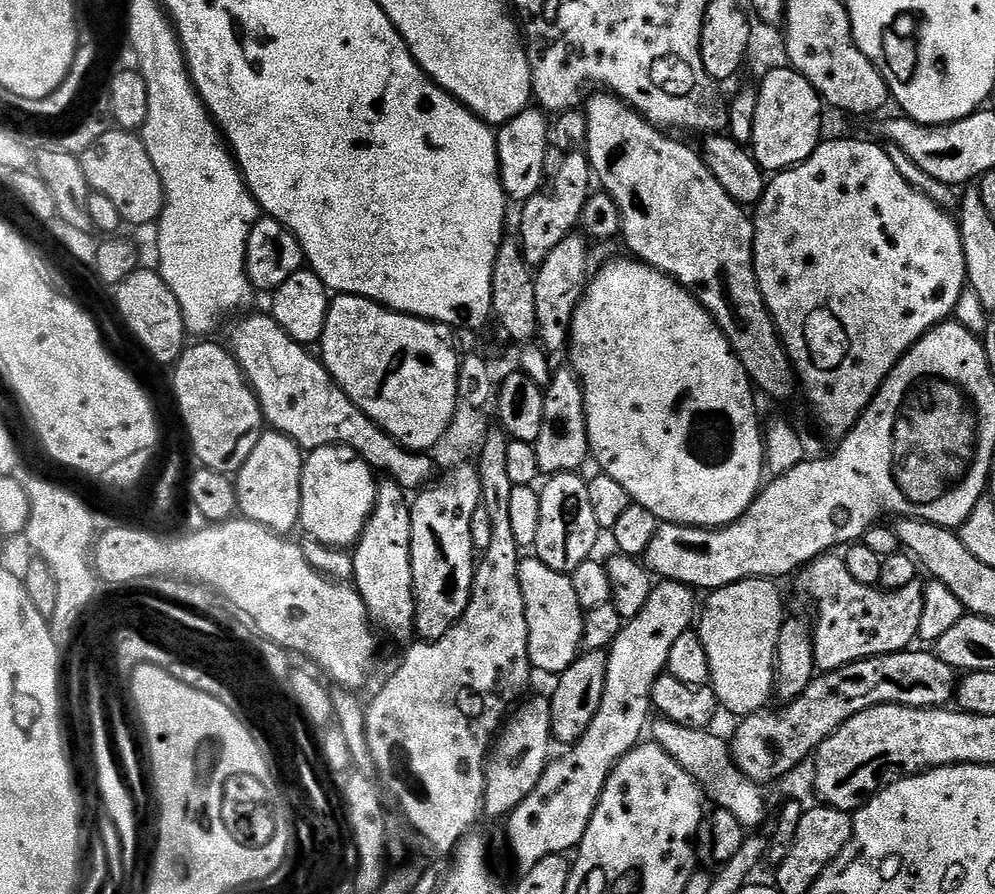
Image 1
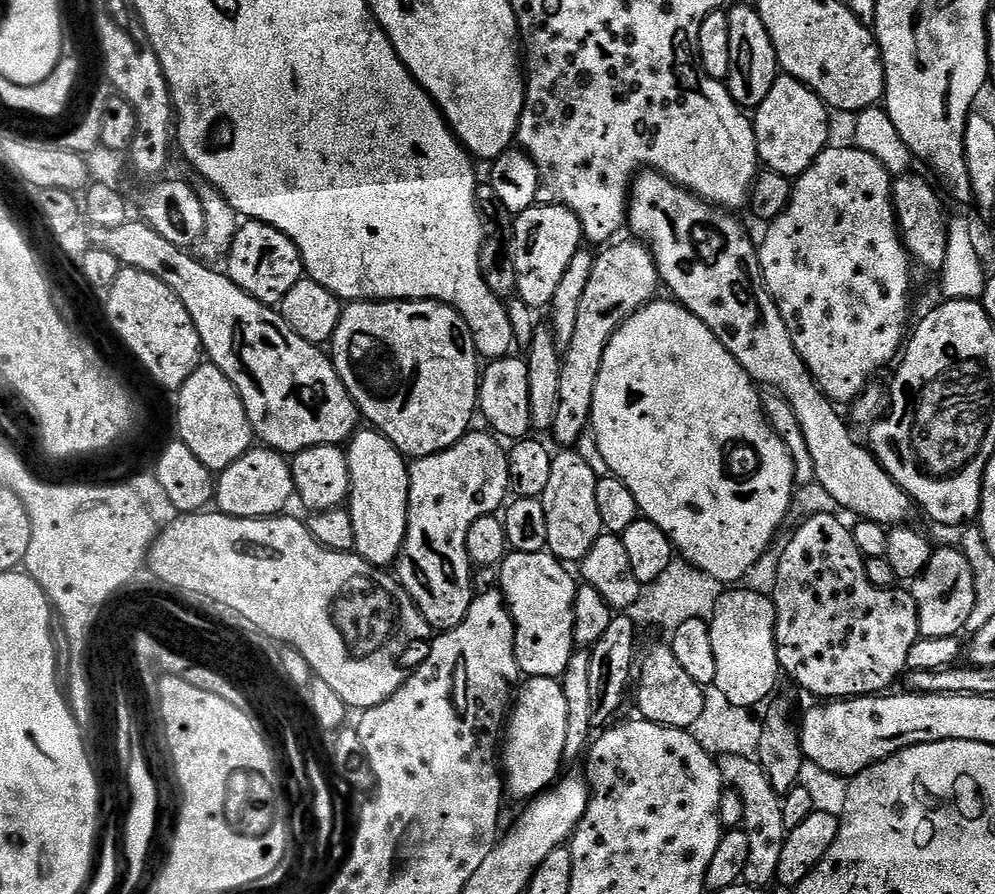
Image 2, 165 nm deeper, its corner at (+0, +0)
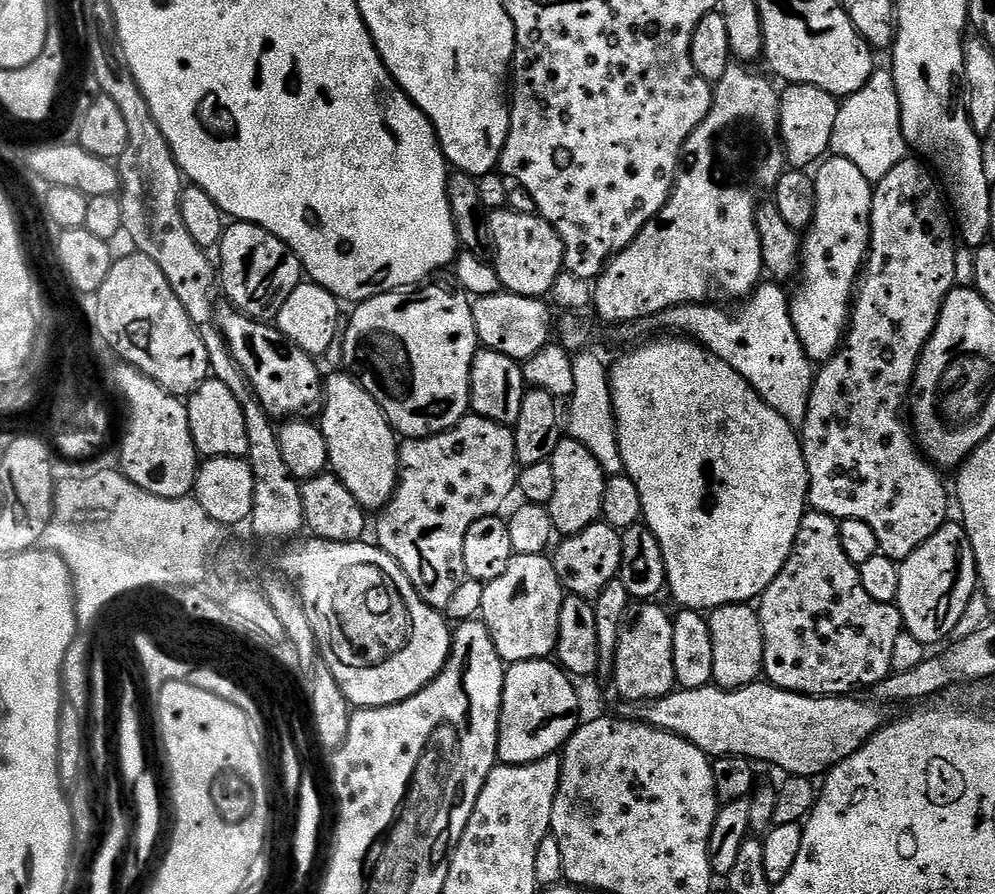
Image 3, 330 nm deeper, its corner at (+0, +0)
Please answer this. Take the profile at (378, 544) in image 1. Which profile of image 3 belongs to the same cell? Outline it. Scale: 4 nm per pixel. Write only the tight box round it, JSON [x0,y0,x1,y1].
[318,371,400,514]

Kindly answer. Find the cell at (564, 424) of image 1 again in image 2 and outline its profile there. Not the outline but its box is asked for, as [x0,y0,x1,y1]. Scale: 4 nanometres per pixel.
[550,239,661,446]

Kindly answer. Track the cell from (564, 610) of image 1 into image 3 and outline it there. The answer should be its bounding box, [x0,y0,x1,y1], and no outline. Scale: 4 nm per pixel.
[479,555,566,665]

